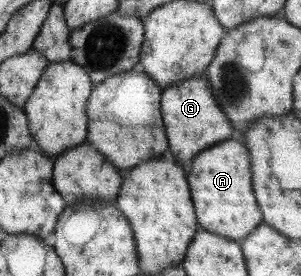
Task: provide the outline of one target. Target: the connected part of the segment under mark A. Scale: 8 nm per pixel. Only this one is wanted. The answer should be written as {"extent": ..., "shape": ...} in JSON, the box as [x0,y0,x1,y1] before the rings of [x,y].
{"extent":[186,141,262,241],"shape":[[[221,141],[199,152],[186,172],[194,214],[201,229],[241,241],[262,223],[262,213],[251,189],[247,149],[237,141]]]}

